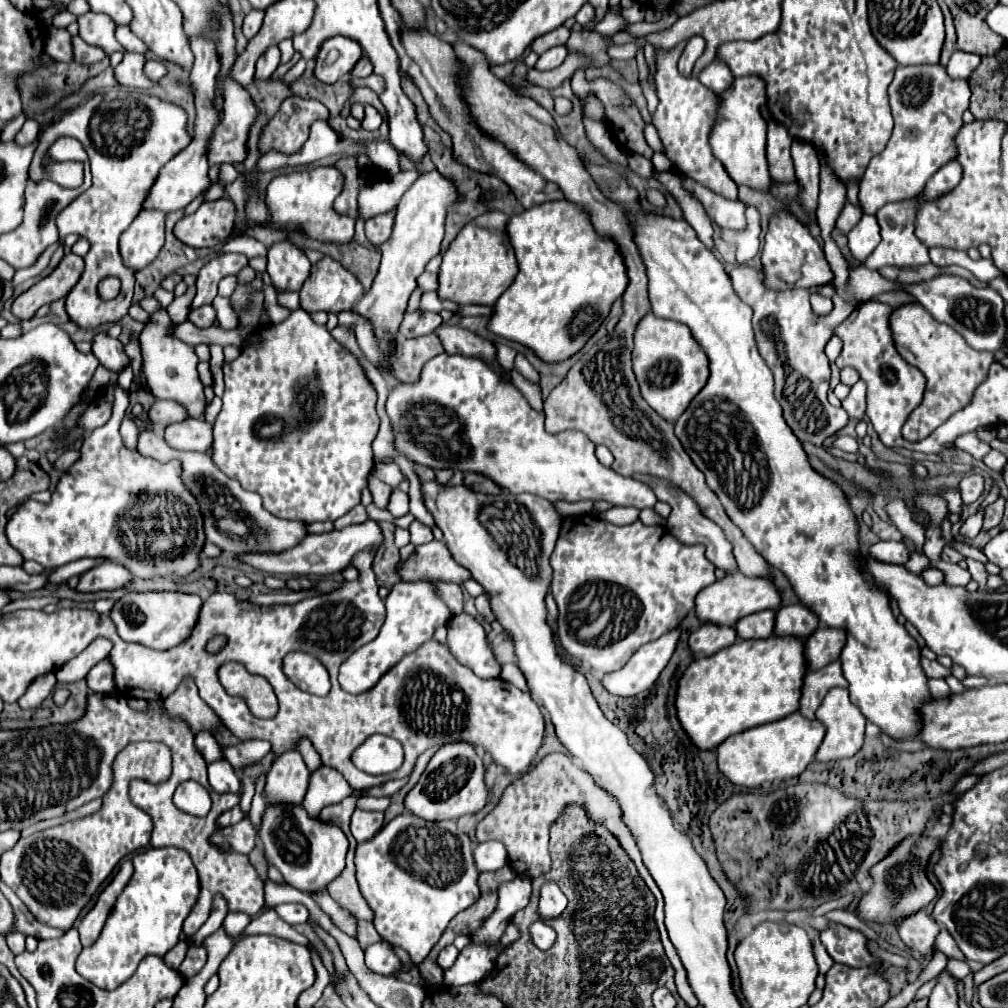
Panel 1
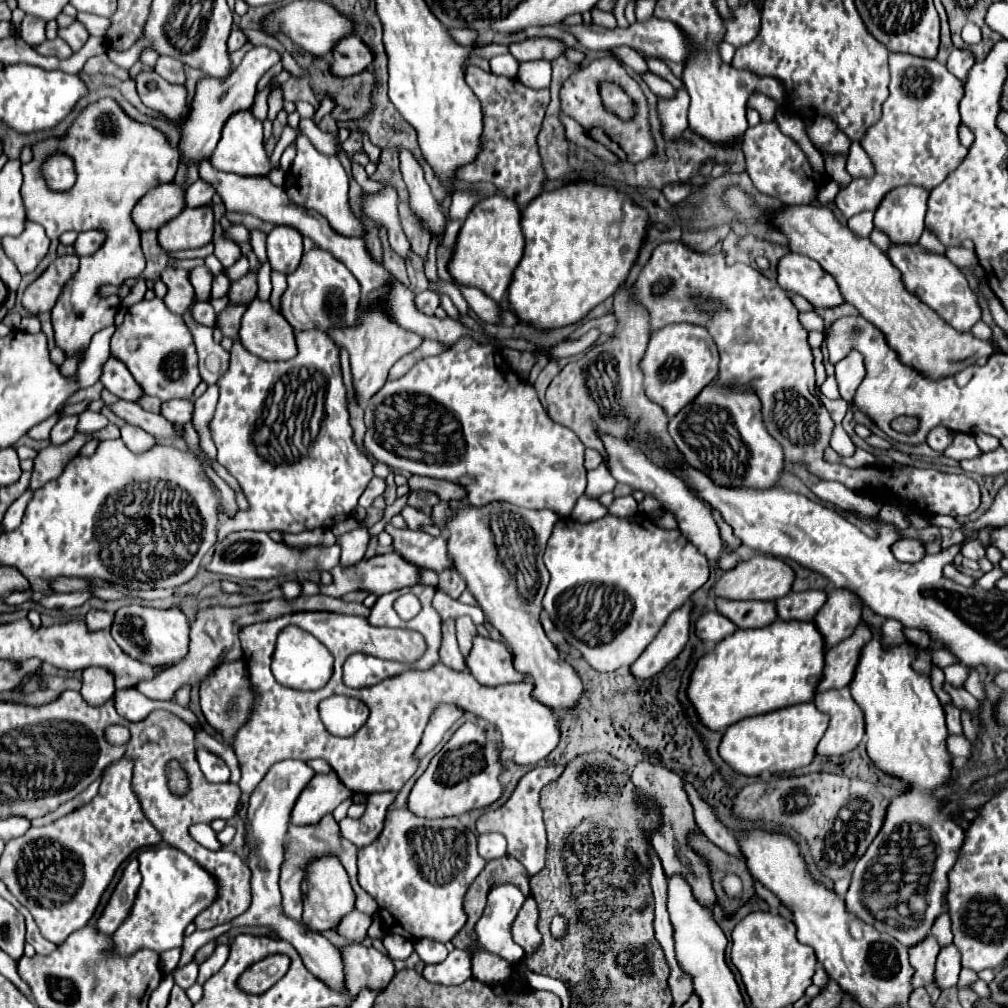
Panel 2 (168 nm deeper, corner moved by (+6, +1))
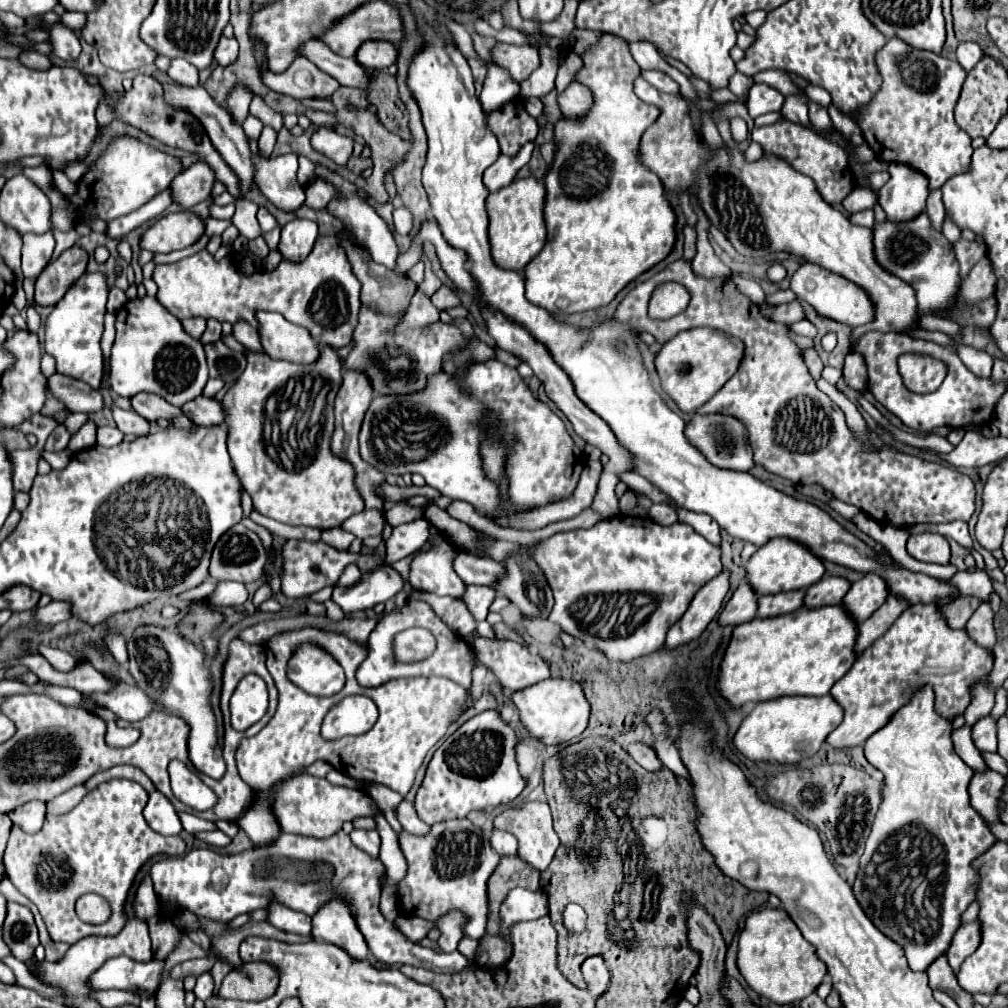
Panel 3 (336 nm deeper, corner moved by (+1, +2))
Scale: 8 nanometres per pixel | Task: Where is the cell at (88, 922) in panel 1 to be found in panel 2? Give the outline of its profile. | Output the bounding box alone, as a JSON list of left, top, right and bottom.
[96,856,142,934]

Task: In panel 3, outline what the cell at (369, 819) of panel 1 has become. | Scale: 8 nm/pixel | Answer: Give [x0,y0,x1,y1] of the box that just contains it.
[351,829,381,857]

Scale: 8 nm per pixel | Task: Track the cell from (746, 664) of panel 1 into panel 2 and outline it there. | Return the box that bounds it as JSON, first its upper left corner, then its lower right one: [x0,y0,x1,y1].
[686,620,824,732]

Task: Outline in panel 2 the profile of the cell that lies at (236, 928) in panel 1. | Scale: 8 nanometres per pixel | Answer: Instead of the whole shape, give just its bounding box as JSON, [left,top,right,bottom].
[198,944,230,984]

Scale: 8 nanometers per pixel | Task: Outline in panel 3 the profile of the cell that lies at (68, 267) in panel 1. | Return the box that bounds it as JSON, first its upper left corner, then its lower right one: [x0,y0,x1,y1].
[35,247,89,305]

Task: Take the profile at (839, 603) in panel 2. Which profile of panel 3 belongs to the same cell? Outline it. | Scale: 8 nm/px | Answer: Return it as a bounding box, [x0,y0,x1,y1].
[843,573,889,623]

